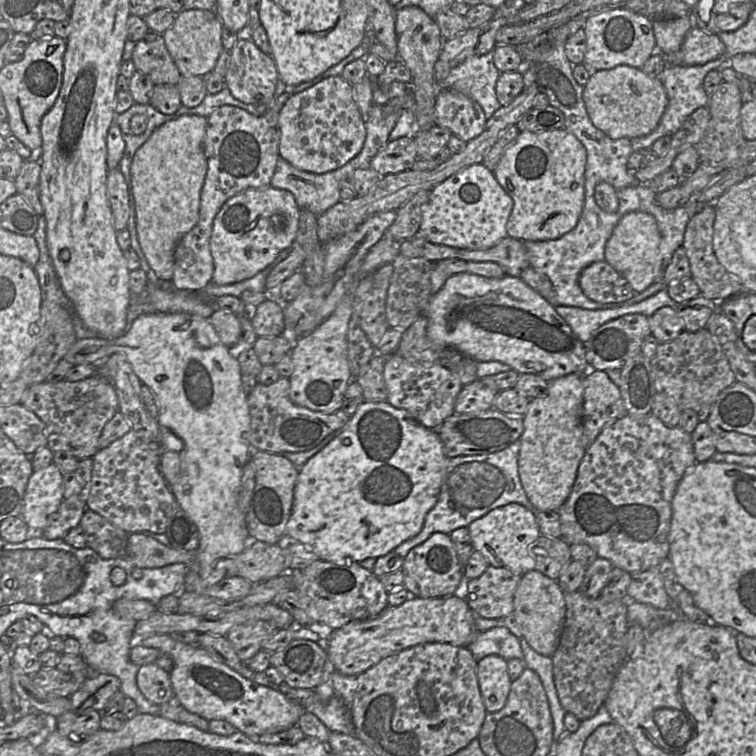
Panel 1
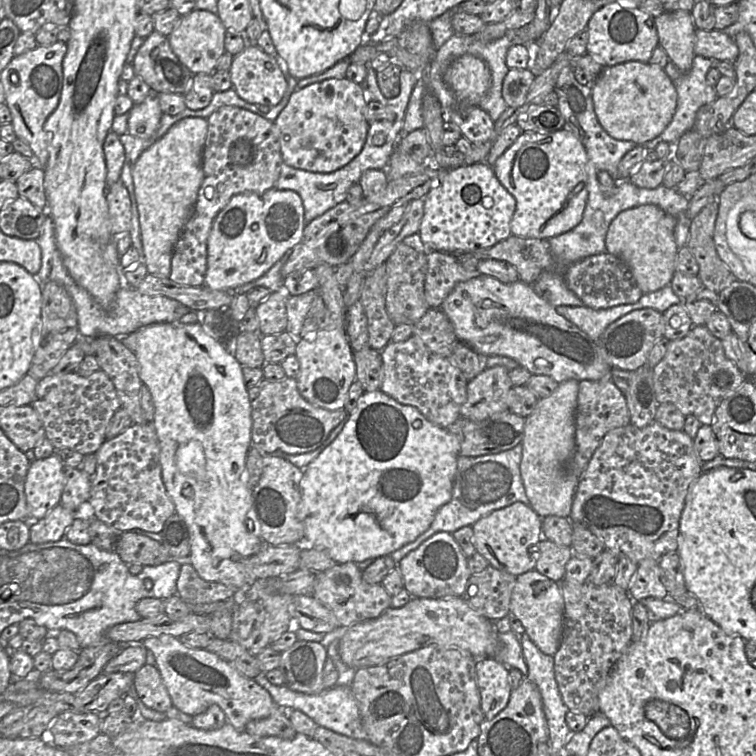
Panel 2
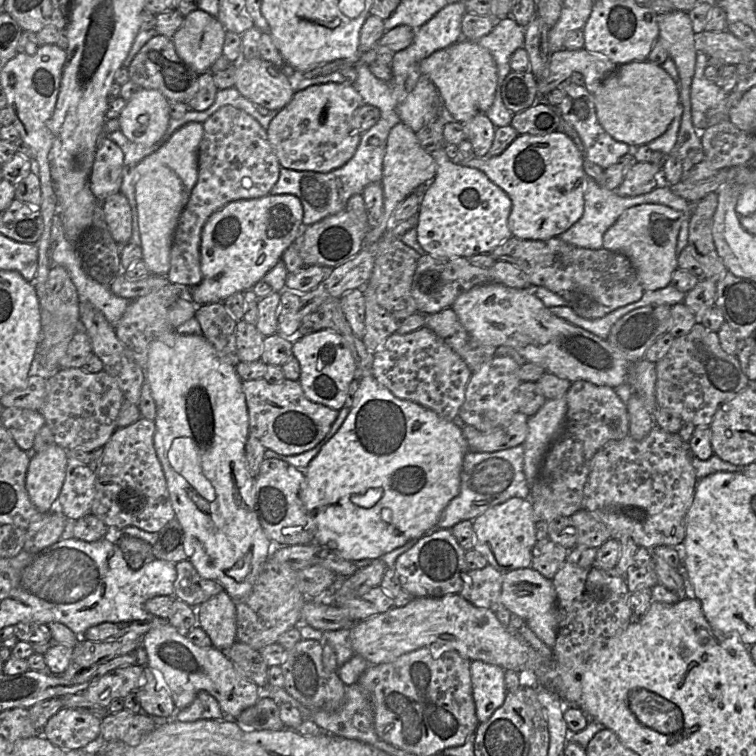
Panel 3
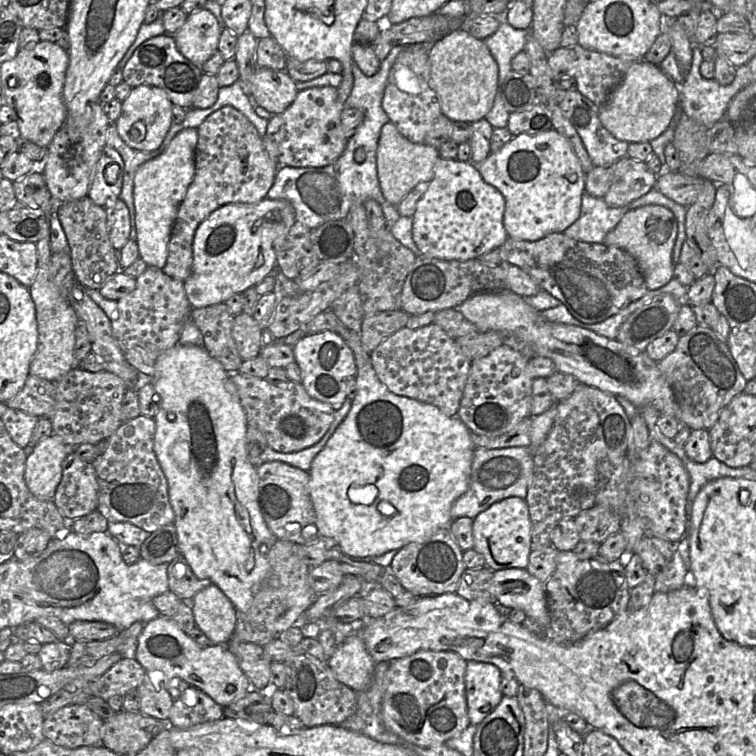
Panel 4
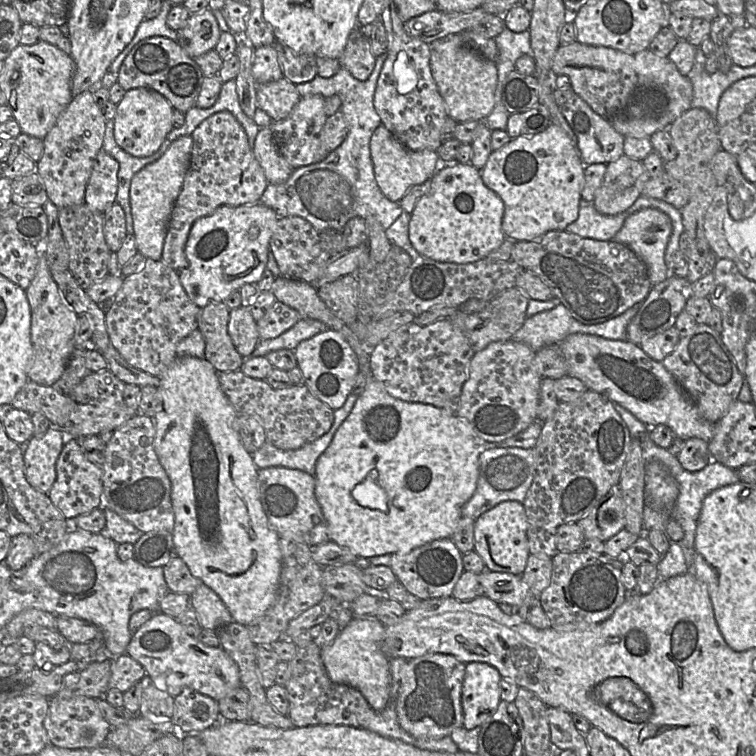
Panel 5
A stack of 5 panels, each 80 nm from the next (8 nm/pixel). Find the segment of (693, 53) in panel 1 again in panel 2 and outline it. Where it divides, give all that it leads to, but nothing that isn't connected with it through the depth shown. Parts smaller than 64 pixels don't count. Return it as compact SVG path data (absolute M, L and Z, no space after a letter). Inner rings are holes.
M695 30L695 55L710 60L734 62L739 54L735 40L723 30Z

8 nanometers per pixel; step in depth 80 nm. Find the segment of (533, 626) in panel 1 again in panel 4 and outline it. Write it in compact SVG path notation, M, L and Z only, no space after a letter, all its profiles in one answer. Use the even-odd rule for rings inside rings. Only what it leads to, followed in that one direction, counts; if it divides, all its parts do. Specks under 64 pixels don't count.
M527 569L493 571L491 594L495 603L520 609L543 628L550 625L545 584Z

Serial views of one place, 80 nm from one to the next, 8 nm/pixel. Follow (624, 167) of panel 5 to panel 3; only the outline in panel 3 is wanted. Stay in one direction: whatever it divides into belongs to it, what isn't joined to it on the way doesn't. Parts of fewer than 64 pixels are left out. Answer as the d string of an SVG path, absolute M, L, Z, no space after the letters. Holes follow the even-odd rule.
M637 162L628 170L615 192L622 197L635 197L649 193L663 183L661 173L662 168L651 162Z

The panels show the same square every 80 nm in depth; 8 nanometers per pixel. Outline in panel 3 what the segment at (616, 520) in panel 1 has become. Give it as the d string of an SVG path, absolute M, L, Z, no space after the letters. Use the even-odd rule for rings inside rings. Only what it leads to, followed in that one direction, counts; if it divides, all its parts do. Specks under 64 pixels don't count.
M654 425L650 433L642 440L635 440L628 435L621 440L610 441L596 452L590 462L590 471L584 487L582 509L591 512L599 521L606 525L611 535L610 538L619 540L622 536L629 536L639 547L645 547L651 550L651 553L654 553L652 549L658 545L677 546L684 541L686 536L686 515L692 504L698 482L695 469L691 461L693 456L694 455L690 451L689 443L683 441L679 434L666 432L657 425Z

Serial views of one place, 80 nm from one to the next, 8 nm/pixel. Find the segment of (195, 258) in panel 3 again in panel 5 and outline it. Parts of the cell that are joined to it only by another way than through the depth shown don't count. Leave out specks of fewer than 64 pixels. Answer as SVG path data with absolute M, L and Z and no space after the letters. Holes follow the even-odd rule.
M229 111L211 115L199 124L191 136L193 146L190 165L171 213L162 252L162 261L177 272L187 266L185 246L197 219L210 215L221 206L260 203L269 184L253 154L245 130Z

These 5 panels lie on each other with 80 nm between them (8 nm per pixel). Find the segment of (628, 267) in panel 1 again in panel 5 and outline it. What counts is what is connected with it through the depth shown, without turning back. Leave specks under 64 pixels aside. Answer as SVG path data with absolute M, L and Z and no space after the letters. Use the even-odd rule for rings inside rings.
M646 208L629 216L613 241L628 246L644 262L650 282L656 285L670 275L665 252L671 234L669 216L658 209Z

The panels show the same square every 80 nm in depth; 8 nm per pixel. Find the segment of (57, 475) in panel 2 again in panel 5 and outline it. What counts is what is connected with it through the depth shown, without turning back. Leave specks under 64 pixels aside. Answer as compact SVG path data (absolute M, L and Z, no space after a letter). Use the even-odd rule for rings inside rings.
M52 426L42 437L31 437L23 454L28 483L47 494L56 480L56 462L63 446L71 439L61 428Z

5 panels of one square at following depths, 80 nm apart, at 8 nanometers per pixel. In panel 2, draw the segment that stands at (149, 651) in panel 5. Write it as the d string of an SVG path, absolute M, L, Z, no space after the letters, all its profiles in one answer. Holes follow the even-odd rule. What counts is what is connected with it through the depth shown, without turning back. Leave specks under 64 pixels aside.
M171 635L148 637L140 645L153 653L173 706L185 714L196 716L216 704L227 717L227 723L237 730L245 730L250 721L268 717L277 706L269 692L254 679L243 676L206 649L191 648Z

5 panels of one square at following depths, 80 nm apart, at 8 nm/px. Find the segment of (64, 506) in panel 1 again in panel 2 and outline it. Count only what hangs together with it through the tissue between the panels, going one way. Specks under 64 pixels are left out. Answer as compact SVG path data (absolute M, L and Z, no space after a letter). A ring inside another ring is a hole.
M60 504L53 508L44 518L30 521L30 543L43 544L56 542L65 537L67 529L76 519L76 513Z

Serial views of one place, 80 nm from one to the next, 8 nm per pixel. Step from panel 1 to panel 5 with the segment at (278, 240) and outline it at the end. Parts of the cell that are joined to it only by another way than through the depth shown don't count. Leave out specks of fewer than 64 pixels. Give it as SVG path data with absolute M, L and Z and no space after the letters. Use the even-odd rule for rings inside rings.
M262 203L238 207L221 206L208 216L197 219L191 227L185 246L187 266L178 272L188 298L200 309L210 303L221 303L246 284L258 283L267 268L270 239L279 216Z

